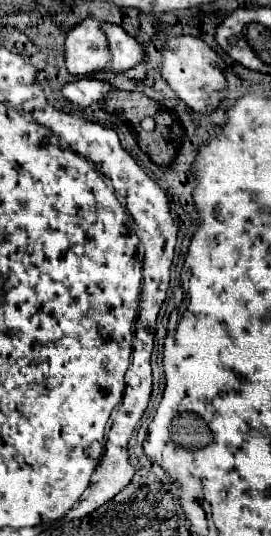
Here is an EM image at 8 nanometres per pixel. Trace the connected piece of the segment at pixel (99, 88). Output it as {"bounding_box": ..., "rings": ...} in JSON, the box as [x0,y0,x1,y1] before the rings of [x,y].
{"bounding_box":[61,77,113,107],"rings":[[[81,77],[73,83],[67,83],[61,91],[63,91],[63,97],[67,97],[69,101],[81,107],[89,107],[95,103],[103,103],[111,89],[113,87],[107,81],[97,81],[93,77]]]}

